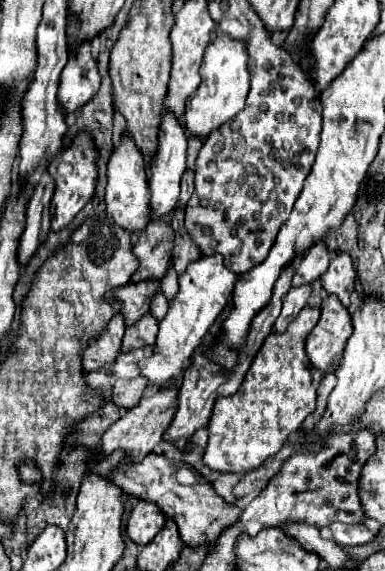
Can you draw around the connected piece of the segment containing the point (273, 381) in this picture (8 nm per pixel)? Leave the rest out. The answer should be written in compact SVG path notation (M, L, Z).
M303 308L283 334L271 332L263 348L253 358L241 388L233 396L219 398L211 414L211 442L207 444L203 462L217 472L243 474L259 468L267 458L275 456L289 434L297 432L303 420L315 410L317 388L323 372L311 368L305 340L319 322L319 308Z

